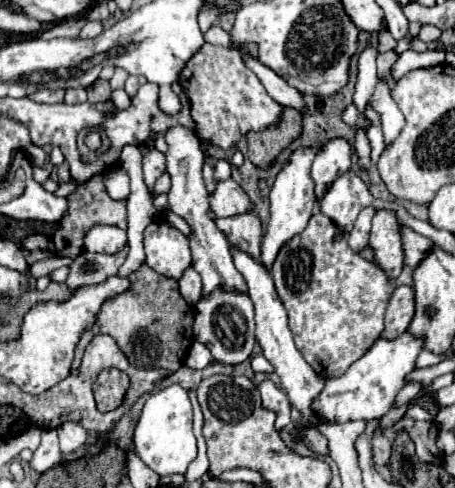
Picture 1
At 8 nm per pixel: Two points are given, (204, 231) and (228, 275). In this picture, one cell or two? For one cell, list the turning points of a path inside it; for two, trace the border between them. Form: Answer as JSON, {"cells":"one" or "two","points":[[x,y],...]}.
{"cells":"one","points":[[215,252]]}

